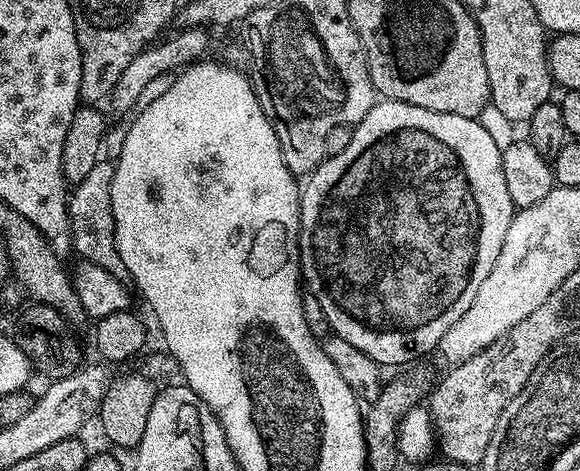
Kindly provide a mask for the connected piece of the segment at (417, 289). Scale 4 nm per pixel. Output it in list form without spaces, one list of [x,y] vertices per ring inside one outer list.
[[[381,99],[369,110],[366,118],[353,127],[350,146],[346,146],[342,154],[325,158],[310,173],[303,181],[300,194],[300,275],[307,291],[318,298],[322,311],[326,313],[326,322],[330,322],[335,335],[346,338],[350,346],[358,346],[362,354],[381,366],[408,364],[439,345],[442,334],[446,334],[446,330],[450,330],[450,326],[470,310],[470,302],[474,302],[482,282],[486,282],[486,274],[494,270],[502,242],[506,242],[506,230],[510,230],[514,209],[510,193],[506,191],[506,177],[502,174],[501,151],[494,146],[494,138],[486,134],[479,119],[442,114],[401,100]]]

